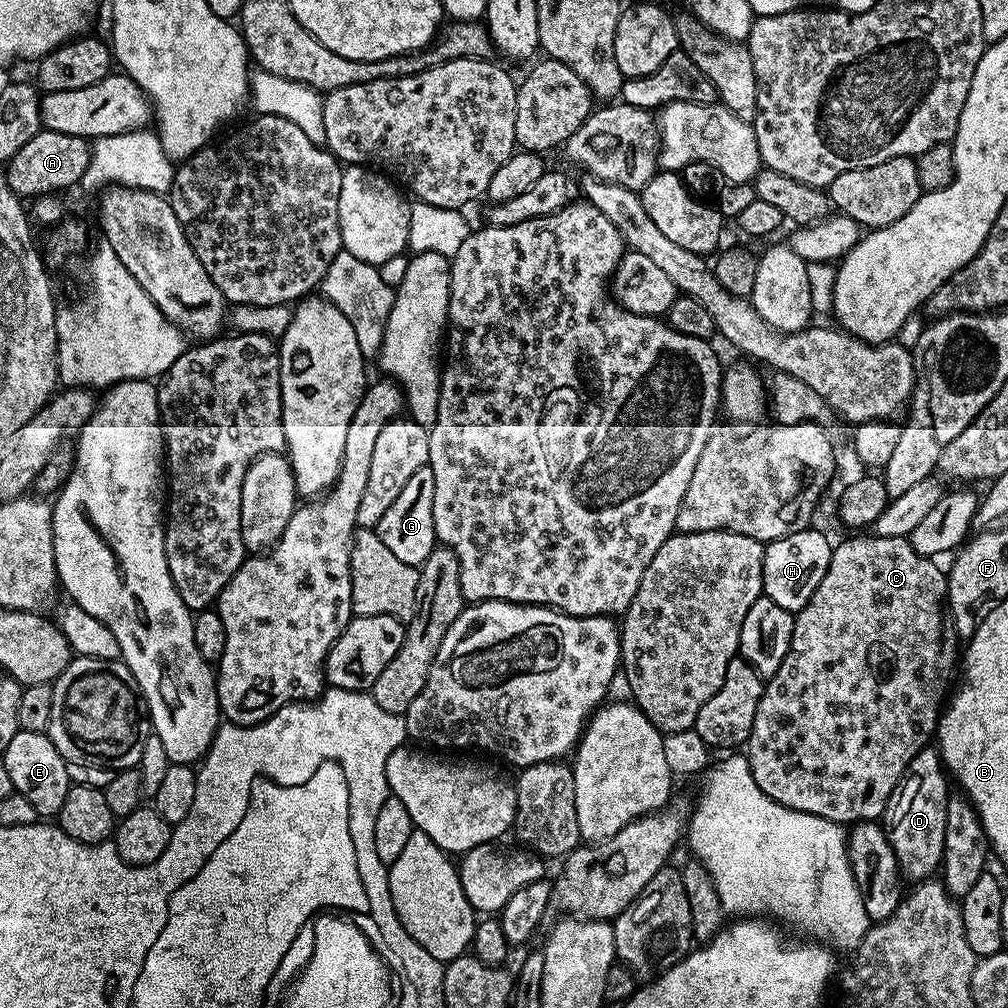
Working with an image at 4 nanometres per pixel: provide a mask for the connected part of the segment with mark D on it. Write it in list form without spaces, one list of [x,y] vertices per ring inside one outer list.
[[[926,746],[910,762],[900,784],[888,799],[882,827],[898,858],[901,877],[923,882],[937,875],[944,858],[946,842],[946,806],[950,795],[949,777],[935,747]]]

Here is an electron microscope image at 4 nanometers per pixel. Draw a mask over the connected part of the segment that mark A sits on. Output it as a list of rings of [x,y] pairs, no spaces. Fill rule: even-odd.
[[[41,130],[14,154],[14,158],[7,160],[8,185],[21,198],[60,194],[63,188],[75,189],[86,174],[91,157],[92,144],[85,137]]]

